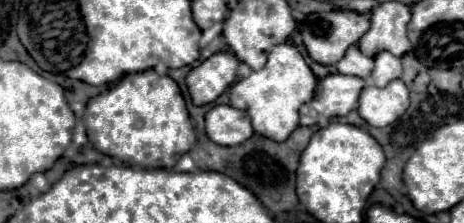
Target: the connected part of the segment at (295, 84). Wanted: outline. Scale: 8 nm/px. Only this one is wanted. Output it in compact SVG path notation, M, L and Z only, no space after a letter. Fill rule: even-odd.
M281 43L271 49L267 65L263 69L253 71L249 77L235 83L235 103L233 87L229 89L229 93L231 105L249 113L255 133L273 141L285 141L293 133L293 129L299 127L299 107L313 97L315 85L317 77L305 63L303 55L291 43Z

